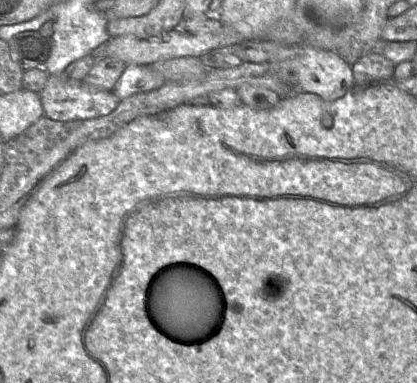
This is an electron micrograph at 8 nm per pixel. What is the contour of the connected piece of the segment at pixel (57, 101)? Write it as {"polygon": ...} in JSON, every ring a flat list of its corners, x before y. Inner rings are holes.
{"polygon":[[49,75,43,89,39,92,44,115,56,121,72,121,97,118,111,113,120,99,112,90,98,89,87,85,82,80,61,75]]}

